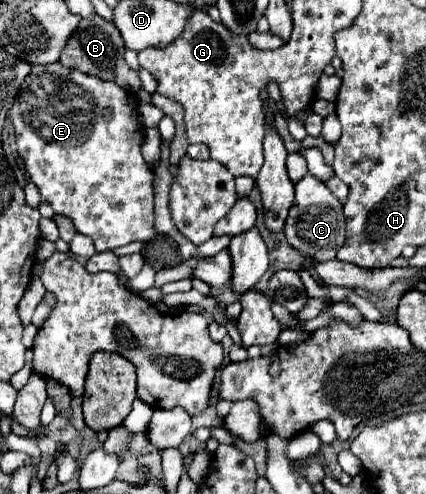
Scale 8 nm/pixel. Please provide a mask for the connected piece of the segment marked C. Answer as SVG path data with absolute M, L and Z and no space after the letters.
M305 175L295 183L295 201L289 209L285 221L285 237L289 245L299 249L303 255L313 257L315 261L331 261L345 241L345 215L341 203L331 195L325 183L319 183L313 175Z

